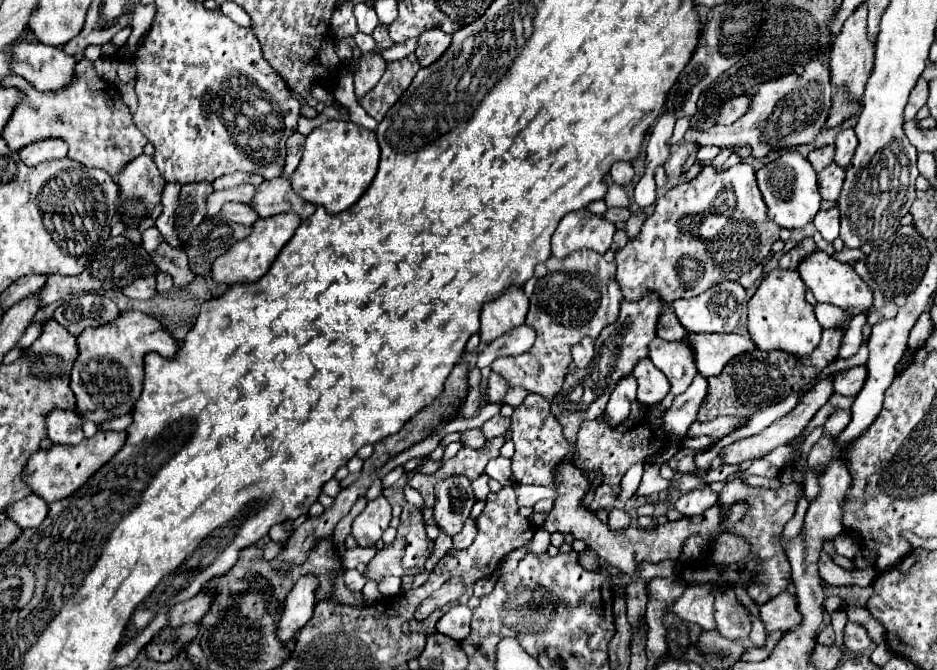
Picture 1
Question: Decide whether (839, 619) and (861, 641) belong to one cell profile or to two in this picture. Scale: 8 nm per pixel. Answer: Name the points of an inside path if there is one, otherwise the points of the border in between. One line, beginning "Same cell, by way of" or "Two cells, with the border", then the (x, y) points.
Two cells, with the border (846, 654), (846, 646), (844, 644), (844, 628), (846, 627), (846, 624), (849, 621)

